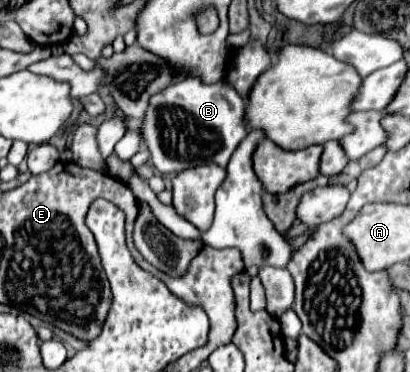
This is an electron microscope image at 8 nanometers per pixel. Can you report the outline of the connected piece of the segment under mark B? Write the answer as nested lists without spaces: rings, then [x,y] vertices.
[[[188,76],[152,94],[148,104],[140,124],[140,136],[154,166],[162,174],[182,172],[204,162],[216,162],[226,168],[230,156],[248,134],[244,124],[244,98],[240,98],[226,78],[216,84],[206,84],[200,76]]]

